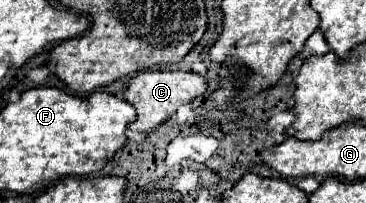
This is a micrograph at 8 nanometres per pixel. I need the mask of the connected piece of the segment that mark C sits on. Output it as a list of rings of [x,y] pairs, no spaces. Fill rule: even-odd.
[[[148,70],[136,74],[126,92],[124,98],[136,108],[136,120],[130,124],[132,130],[138,132],[152,132],[158,128],[172,112],[176,112],[180,106],[192,102],[194,98],[202,96],[206,92],[206,80],[194,72],[180,72],[180,70]]]

